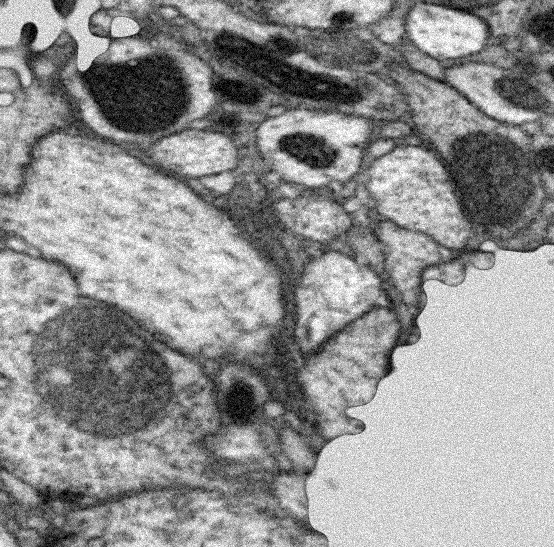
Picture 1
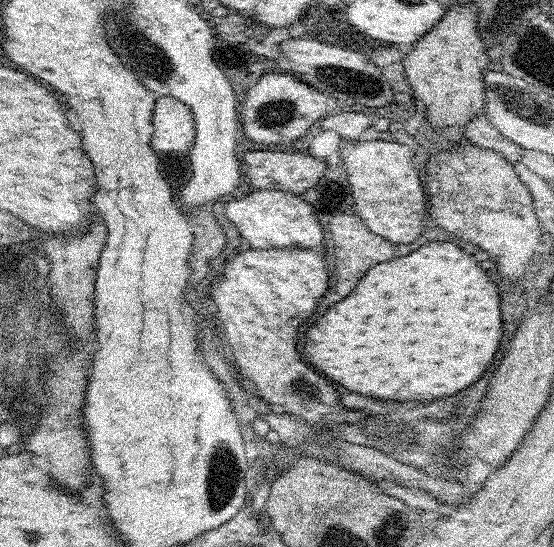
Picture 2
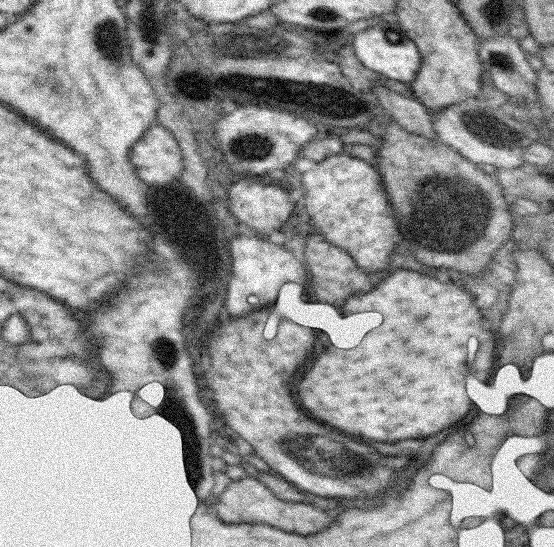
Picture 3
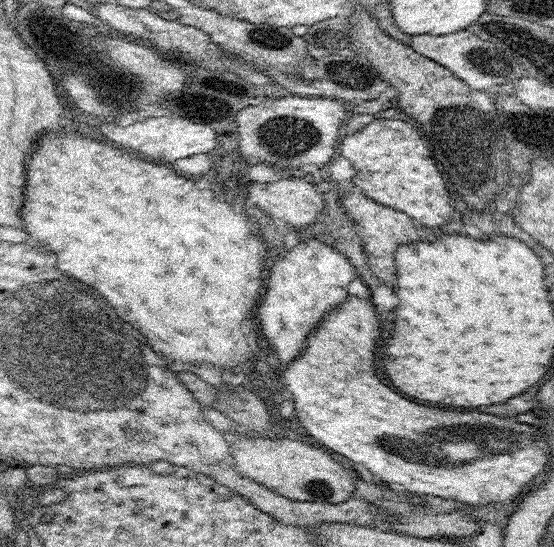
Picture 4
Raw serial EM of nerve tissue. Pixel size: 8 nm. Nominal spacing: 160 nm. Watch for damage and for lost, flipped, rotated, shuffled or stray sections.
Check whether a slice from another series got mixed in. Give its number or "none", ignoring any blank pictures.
none

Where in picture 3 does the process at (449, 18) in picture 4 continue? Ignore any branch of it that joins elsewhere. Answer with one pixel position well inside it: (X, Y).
(392, 52)

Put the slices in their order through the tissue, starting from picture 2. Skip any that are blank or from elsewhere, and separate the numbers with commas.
2, 3, 1, 4

